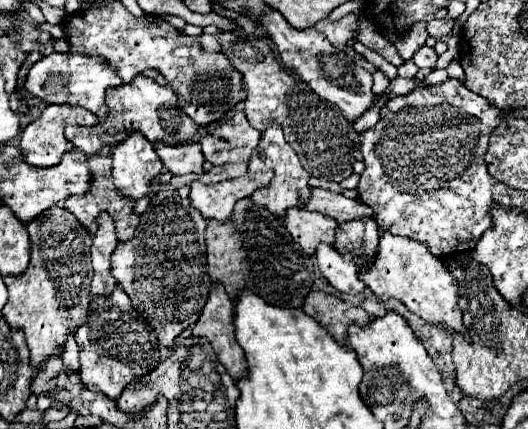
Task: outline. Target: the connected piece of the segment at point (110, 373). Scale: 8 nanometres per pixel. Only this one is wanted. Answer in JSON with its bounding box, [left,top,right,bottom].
[75,286,159,400]

